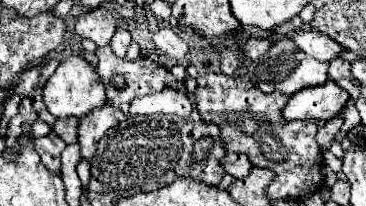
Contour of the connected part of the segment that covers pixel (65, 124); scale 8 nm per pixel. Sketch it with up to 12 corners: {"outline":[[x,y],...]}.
{"outline":[[76,118],[56,120],[52,132],[66,144],[74,144],[78,136]]}

